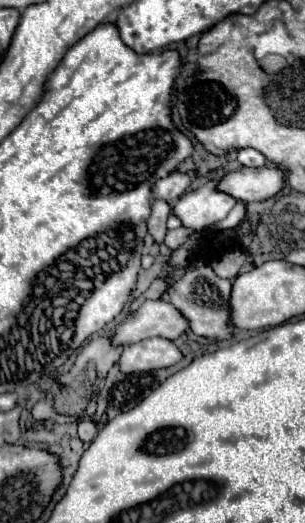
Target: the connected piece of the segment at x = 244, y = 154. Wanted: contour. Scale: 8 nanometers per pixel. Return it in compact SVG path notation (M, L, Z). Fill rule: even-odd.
M243 148L239 150L239 158L237 158L241 164L247 164L247 166L263 166L265 164L265 156L255 150L255 148Z

